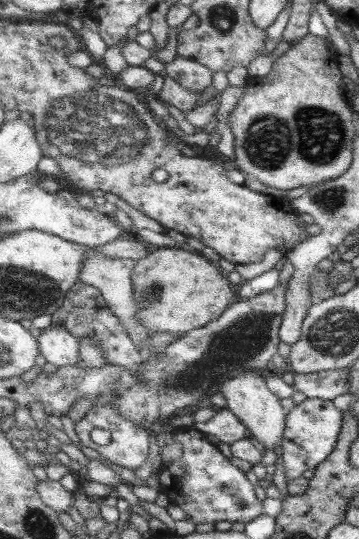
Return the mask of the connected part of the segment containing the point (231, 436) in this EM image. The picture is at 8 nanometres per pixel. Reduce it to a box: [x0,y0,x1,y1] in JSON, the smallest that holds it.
[193,408,249,445]

